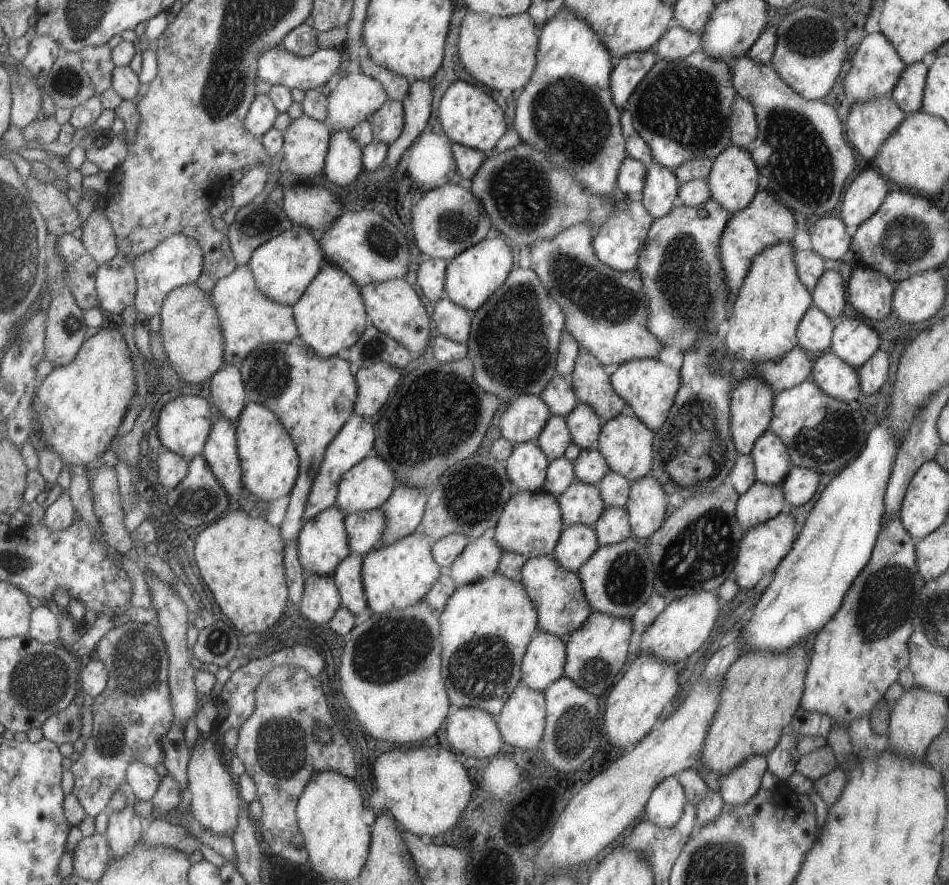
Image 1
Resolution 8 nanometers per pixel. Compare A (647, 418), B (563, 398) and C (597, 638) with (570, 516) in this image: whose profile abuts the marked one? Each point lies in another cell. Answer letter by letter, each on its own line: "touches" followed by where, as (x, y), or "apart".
A: apart
B: apart
C: apart

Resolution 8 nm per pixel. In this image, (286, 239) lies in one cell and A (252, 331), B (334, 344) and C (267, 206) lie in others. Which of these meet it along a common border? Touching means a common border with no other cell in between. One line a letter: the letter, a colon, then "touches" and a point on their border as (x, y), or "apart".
A: touches (261, 291)
B: touches (308, 283)
C: touches (266, 241)

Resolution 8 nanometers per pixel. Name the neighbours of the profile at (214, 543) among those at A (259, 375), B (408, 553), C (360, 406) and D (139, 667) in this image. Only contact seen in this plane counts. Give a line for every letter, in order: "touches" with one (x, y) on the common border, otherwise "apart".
A: touches (280, 534)
B: apart
C: apart
D: apart

